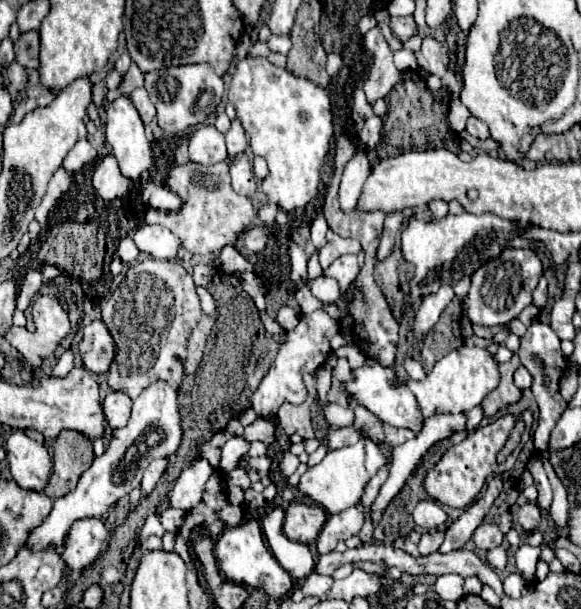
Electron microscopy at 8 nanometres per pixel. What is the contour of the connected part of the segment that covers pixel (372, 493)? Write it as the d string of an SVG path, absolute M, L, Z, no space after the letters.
M390 464L388 466L384 466L372 480L370 480L370 484L366 486L366 490L364 490L364 494L362 494L362 504L364 504L364 512L368 510L370 512L370 506L372 506L372 500L378 496L378 492L380 492L380 486L386 482L386 478L388 478L388 470L390 470Z

